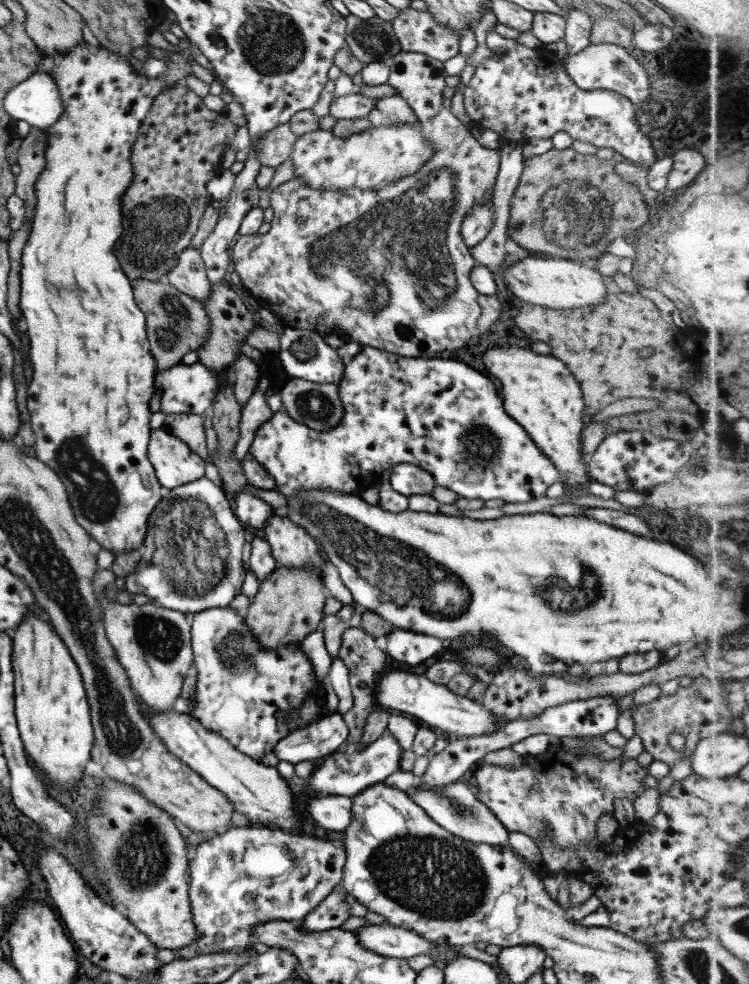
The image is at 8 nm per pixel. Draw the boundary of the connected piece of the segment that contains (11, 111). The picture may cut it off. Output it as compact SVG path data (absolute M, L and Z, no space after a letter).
M34 73L6 93L6 114L23 120L38 130L50 130L64 113L63 98L57 82L48 73Z

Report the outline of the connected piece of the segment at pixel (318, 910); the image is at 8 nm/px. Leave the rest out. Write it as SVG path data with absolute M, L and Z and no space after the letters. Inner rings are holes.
M340 891L327 894L326 898L302 920L303 929L308 932L320 932L342 926L351 916L348 911L347 897L350 896Z

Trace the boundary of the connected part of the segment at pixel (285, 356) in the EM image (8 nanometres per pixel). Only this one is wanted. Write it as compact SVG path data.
M283 328L280 333L278 354L290 377L320 384L338 385L344 374L344 365L336 350L324 341L324 336L311 330Z

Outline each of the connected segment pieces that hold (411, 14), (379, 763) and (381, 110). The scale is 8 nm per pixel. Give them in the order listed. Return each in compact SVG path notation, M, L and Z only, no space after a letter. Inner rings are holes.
M399 10L392 26L401 51L426 54L442 62L459 55L461 38L457 32L436 23L428 11Z
M382 736L375 742L368 745L364 750L356 751L353 749L341 749L333 755L324 758L316 771L308 778L310 785L308 790L316 792L314 797L324 795L344 795L347 797L355 796L374 783L383 781L390 774L401 770L401 756L403 750L396 742L394 736Z
M396 94L377 99L376 106L368 114L367 120L372 127L392 127L404 123L416 125L417 117L406 100Z

